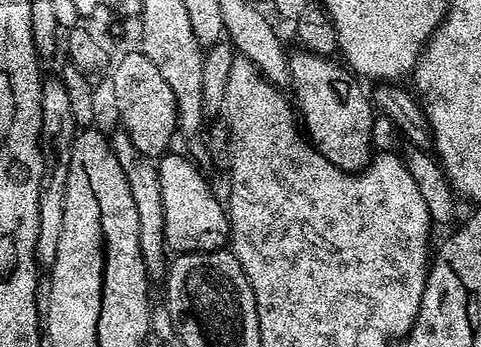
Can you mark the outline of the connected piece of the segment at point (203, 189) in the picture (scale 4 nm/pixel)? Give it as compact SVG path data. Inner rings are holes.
M169 151L159 158L156 170L162 183L162 217L166 219L166 241L173 254L214 253L229 244L228 215L191 156Z

